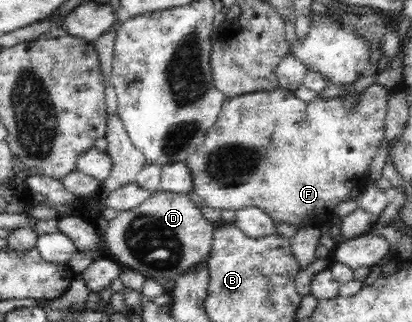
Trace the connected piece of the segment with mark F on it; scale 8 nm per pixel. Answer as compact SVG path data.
M381 84L370 85L369 88L365 89L364 95L358 99L358 103L354 107L356 112L350 116L343 113L342 103L339 103L334 98L323 98L317 95L310 101L302 101L299 97L296 97L295 92L282 88L258 90L254 93L245 93L244 95L227 99L224 105L222 105L218 119L206 131L206 137L199 143L198 150L195 150L195 153L190 155L185 162L187 168L190 168L190 173L193 177L193 192L198 197L201 197L202 205L208 205L212 209L232 209L232 211L236 211L236 209L242 209L246 205L253 205L254 207L259 207L262 211L266 211L274 220L274 223L289 223L296 225L298 228L308 225L321 226L323 222L333 218L333 211L336 209L336 205L348 200L352 189L354 187L358 188L358 179L360 181L366 179L368 167L376 156L376 151L378 151L382 139L385 138L385 115L388 98L392 91L393 89L388 89L388 87L384 87Z

